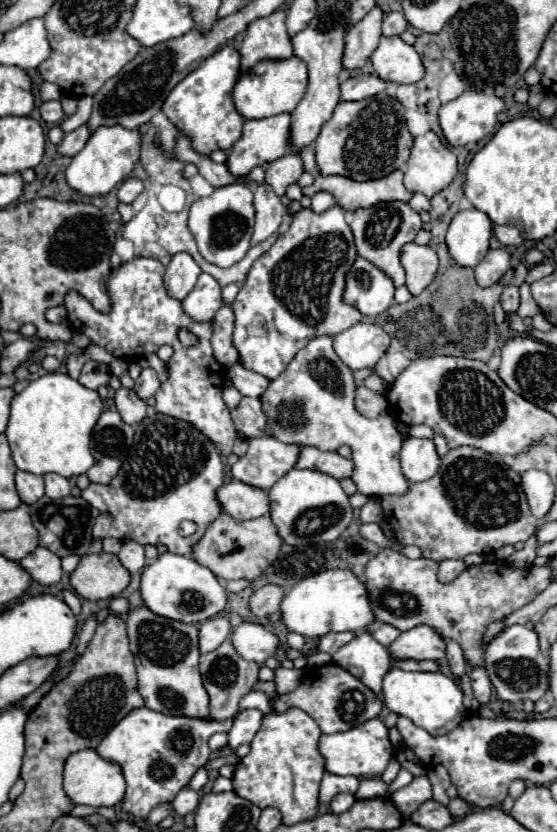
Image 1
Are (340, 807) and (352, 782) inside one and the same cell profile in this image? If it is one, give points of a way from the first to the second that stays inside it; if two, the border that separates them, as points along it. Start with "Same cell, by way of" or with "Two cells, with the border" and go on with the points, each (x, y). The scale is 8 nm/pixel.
Two cells, with the border (327, 806), (330, 804), (330, 801), (336, 795), (338, 795), (338, 793), (346, 792), (355, 795)

